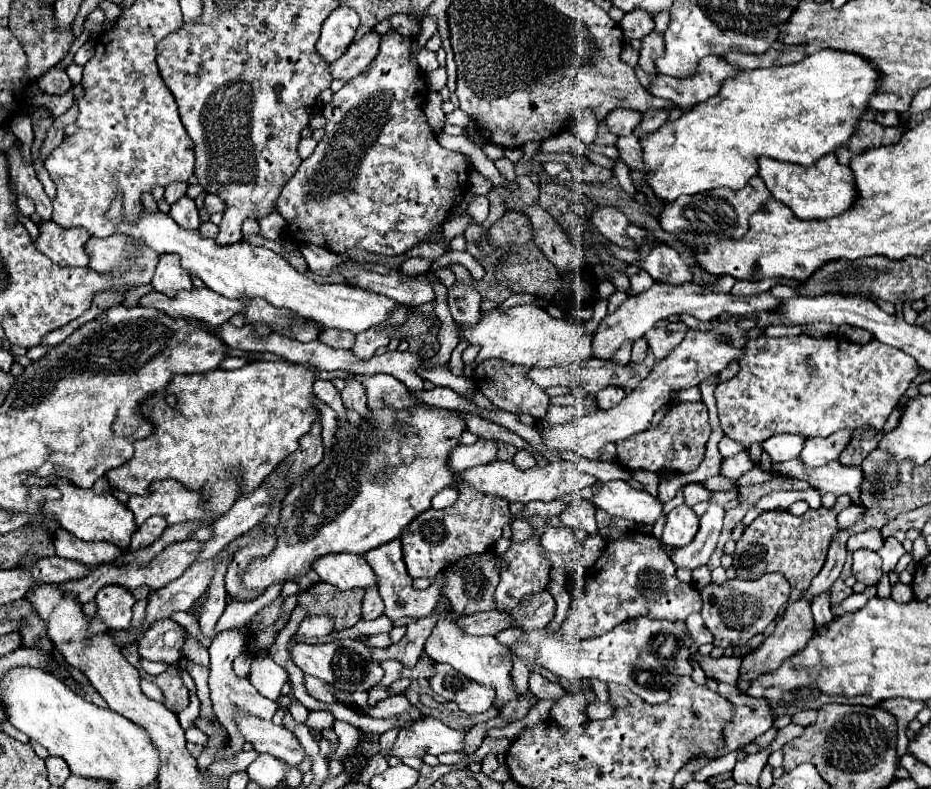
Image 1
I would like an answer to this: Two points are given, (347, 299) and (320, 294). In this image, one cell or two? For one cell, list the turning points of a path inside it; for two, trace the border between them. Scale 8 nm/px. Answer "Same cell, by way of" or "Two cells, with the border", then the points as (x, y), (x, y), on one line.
Same cell, by way of (345, 305)

